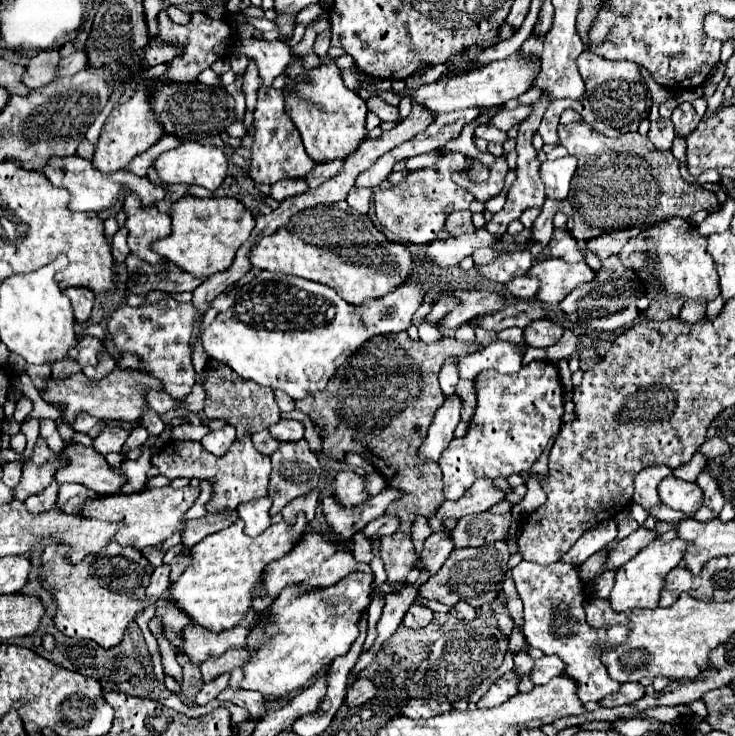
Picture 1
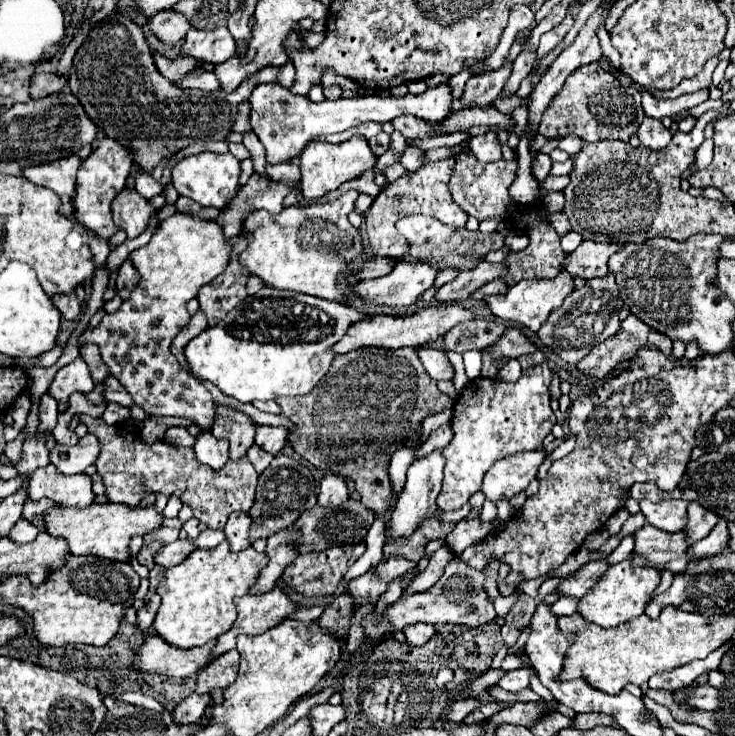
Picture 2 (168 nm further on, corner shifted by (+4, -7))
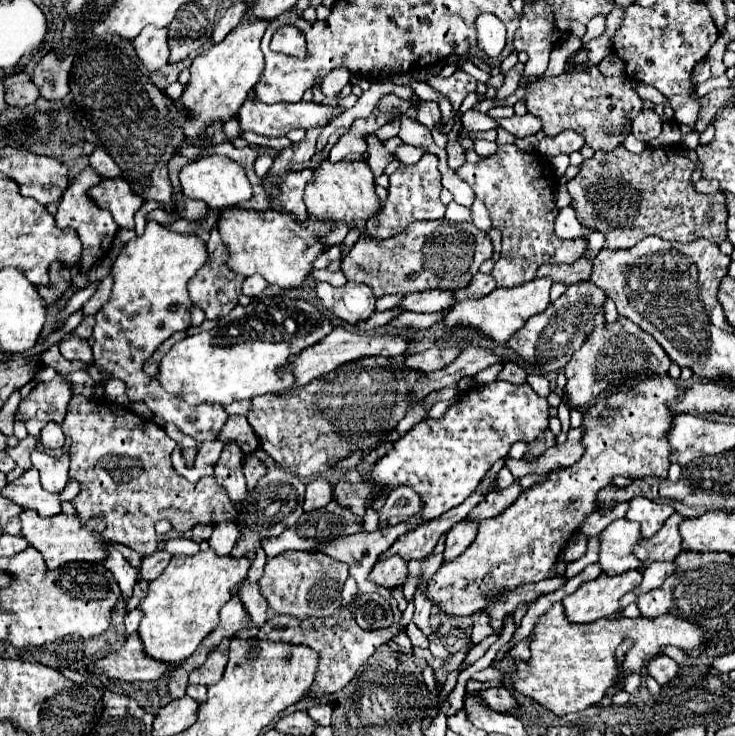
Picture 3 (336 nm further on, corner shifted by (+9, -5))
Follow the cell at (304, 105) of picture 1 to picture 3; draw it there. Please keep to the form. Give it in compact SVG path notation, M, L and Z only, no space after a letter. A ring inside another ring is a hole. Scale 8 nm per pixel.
M323 161L321 167L315 169L311 183L305 187L305 205L309 215L315 215L319 221L331 221L333 227L347 223L349 229L359 229L361 237L367 235L367 221L381 211L373 173L365 161Z

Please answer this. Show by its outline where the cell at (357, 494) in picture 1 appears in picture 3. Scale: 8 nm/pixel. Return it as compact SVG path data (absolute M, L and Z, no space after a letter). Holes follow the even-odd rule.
M317 477L307 481L307 491L305 491L305 511L315 511L323 509L327 503L331 503L331 483L325 477Z

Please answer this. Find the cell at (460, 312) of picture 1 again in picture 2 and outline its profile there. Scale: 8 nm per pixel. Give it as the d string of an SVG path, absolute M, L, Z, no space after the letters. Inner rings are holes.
M440 303L440 305L422 307L420 311L416 311L412 315L404 315L404 317L376 315L376 317L368 317L364 321L354 323L348 329L348 333L344 335L344 339L340 339L336 343L336 353L348 353L358 347L384 347L384 349L422 347L422 345L430 345L430 343L438 341L440 337L444 337L454 325L462 323L462 321L472 321L472 319L476 319L476 315L458 303L448 303L448 305Z

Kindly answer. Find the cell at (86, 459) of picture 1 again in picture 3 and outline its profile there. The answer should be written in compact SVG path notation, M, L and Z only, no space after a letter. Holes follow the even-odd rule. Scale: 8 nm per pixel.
M35 469L25 471L13 483L7 483L1 489L5 499L11 499L23 509L33 509L41 517L53 517L61 511L61 499L55 493L47 493L39 483L39 473Z

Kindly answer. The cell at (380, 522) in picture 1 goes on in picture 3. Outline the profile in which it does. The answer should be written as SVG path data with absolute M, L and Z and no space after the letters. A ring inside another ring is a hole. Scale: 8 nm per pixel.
M287 551L267 561L259 579L259 591L267 605L279 615L293 615L297 619L307 617L331 617L341 605L341 589L349 577L349 567L323 553Z

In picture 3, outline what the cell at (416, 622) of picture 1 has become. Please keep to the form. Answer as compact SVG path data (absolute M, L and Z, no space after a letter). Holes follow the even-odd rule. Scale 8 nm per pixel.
M409 623L409 627L407 627L407 635L409 635L413 647L421 647L421 649L427 649L427 647L429 647L429 639L427 639L427 635L425 635L415 623Z

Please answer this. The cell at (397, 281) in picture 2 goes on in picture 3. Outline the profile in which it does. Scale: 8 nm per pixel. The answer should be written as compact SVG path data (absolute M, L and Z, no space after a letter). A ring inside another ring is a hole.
M329 283L315 285L315 297L321 301L323 309L333 313L345 323L357 323L367 319L375 311L375 297L367 285L345 283L343 287L333 287Z

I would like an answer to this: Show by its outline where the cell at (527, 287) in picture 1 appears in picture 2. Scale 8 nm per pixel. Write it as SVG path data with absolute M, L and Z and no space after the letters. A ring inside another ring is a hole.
M494 279L490 283L486 283L484 287L480 287L476 293L472 293L474 299L484 299L484 297L492 297L492 295L506 295L508 293L508 285L502 279Z

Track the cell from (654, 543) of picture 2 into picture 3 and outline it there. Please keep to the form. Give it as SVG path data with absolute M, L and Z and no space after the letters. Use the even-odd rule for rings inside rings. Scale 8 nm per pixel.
M617 519L599 533L599 565L607 575L621 575L627 569L639 569L639 559L631 555L631 547L641 539L639 523Z

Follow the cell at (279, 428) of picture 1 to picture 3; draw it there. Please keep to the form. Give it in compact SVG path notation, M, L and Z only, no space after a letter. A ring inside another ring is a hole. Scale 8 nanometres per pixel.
M233 415L227 419L227 423L221 427L221 431L217 433L217 439L225 445L235 443L239 445L239 449L249 455L259 447L259 439L255 439L255 433L251 431L251 425L247 423L245 415Z

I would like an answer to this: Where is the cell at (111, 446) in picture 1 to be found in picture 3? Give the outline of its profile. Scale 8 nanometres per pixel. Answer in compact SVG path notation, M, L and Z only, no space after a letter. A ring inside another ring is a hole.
M43 451L31 453L31 463L41 475L41 485L45 491L61 493L67 485L67 455L61 459L53 459Z

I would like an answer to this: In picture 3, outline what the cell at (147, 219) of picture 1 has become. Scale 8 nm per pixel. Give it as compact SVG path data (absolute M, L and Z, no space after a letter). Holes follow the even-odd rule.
M123 177L103 179L99 185L89 189L89 197L95 199L95 205L101 209L109 209L113 221L125 229L133 229L133 215L143 205L143 199L123 183Z

